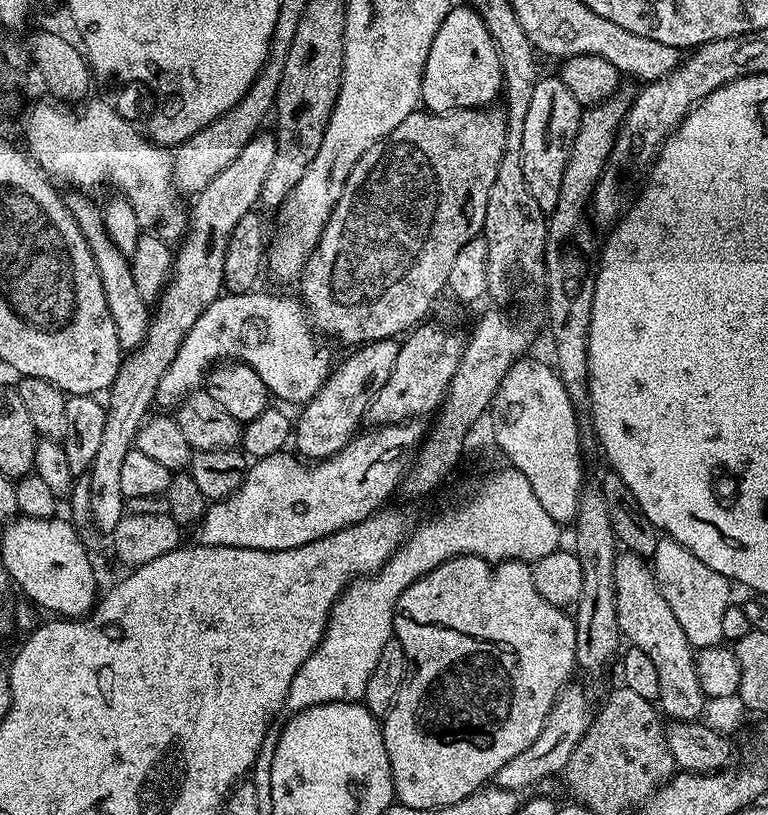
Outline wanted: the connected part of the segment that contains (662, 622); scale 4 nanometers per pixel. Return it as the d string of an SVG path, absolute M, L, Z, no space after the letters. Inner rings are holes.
M621 551L614 562L614 594L621 637L631 647L644 651L658 669L659 711L672 720L700 720L706 697L696 673L694 649L678 626L674 610L662 598L651 563L633 552Z

